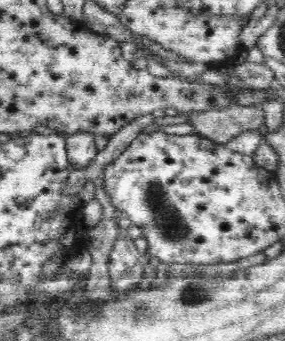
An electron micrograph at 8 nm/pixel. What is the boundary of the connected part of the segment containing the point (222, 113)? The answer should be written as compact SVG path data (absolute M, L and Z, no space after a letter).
M234 105L228 109L194 112L187 121L194 126L194 133L224 145L241 133L258 129L265 124L264 108Z

